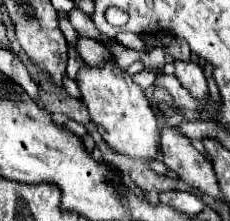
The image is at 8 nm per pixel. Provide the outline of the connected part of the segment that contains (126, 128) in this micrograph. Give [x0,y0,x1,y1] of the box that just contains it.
[76,62,160,160]

